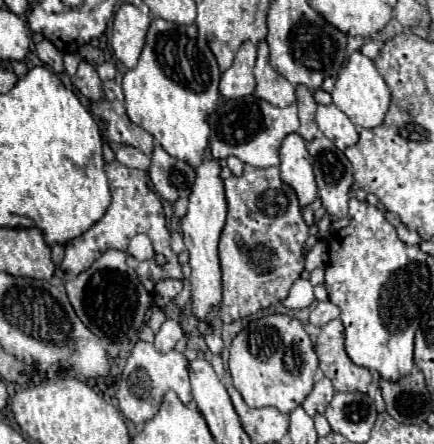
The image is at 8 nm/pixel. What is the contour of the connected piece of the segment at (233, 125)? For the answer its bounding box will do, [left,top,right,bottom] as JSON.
[210,96,298,168]

